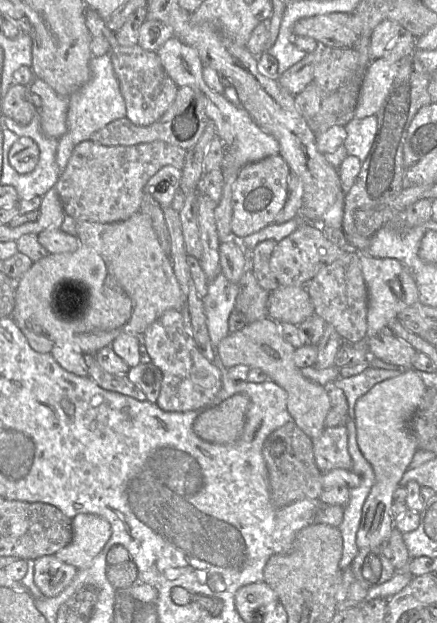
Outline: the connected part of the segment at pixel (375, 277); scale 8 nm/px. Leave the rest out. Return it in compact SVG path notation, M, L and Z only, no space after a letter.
M360 253L359 259L368 291L367 337L370 337L387 328L401 311L417 302L419 294L413 275L397 259L374 258L365 253Z

